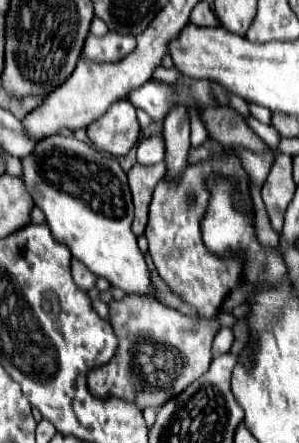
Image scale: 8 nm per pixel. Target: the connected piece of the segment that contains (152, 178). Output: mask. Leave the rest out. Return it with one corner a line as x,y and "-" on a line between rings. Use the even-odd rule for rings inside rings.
163,162
149,167
143,167
139,163
135,163
131,167
129,175
129,187
131,187
131,195
133,195
133,205
135,205
135,219
133,219
133,233
139,237
145,231
147,225
147,211
149,211
149,203
151,203
151,195
155,185
165,177
167,168

